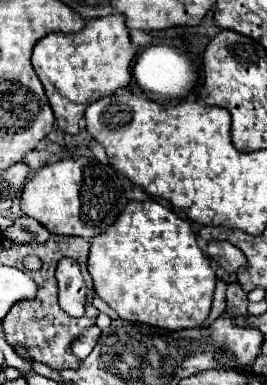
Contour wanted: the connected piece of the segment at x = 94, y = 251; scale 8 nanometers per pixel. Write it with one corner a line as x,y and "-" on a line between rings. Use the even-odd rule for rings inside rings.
153,199
131,201
123,209
121,217
105,233
97,235
91,241
87,267
89,275
93,277
95,293
111,309
115,309
121,319
177,331
187,327
201,327
211,313
215,271
209,257
197,245
191,221
181,219
169,207
163,207

